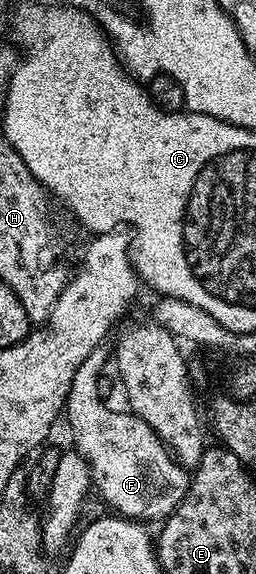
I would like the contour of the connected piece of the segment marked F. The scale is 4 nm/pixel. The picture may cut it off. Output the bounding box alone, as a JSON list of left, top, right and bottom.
[64,345,191,521]

